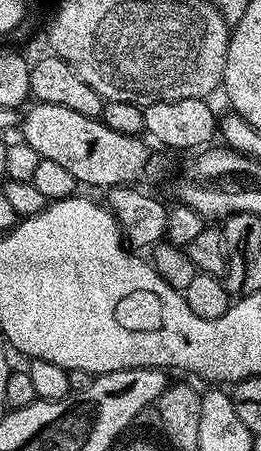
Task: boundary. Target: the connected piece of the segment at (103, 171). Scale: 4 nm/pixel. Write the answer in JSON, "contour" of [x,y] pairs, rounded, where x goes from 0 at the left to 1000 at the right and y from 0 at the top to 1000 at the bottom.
{"contour":[[[134,226],[100,244],[80,262],[84,315],[134,330],[153,350],[207,355],[280,381],[291,406],[391,417],[498,412],[544,406],[544,395],[586,392],[609,377],[605,355],[579,350],[579,333],[544,304],[433,293],[379,262],[310,257],[310,248],[234,239],[234,231]]]}

